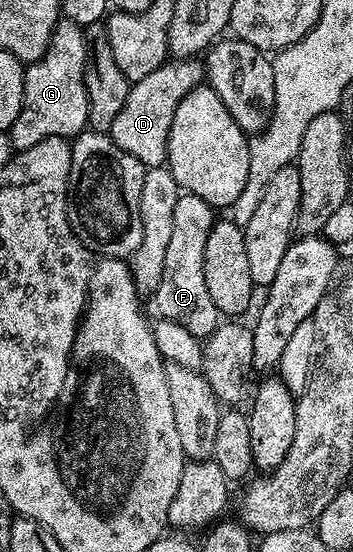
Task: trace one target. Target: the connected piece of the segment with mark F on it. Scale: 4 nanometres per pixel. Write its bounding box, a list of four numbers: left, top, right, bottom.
[155,193,219,340]

